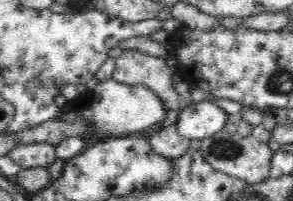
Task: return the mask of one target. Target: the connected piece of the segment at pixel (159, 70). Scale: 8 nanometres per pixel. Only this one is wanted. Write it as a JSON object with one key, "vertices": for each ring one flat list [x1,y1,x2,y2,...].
{"vertices":[[125,51,116,59,112,79,121,84,146,86,163,101,165,108,180,111,184,104,173,89,173,70,167,58,145,55,141,51]]}

